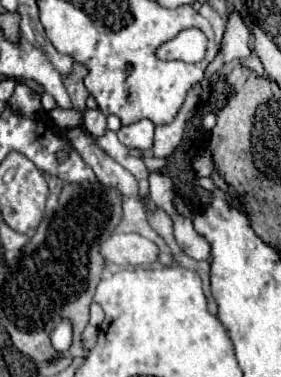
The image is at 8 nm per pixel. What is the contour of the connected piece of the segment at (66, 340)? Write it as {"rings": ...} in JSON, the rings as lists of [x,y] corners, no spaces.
{"rings":[[[60,319],[50,333],[50,343],[58,353],[66,353],[72,347],[72,323],[70,319]]]}

